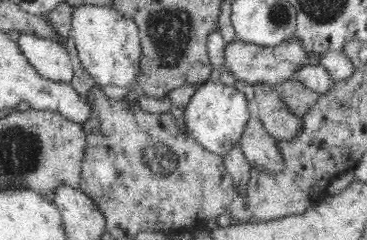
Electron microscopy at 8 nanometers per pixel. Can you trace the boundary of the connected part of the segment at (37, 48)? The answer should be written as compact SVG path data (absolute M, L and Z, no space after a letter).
M21 33L17 44L27 61L43 77L59 82L69 82L73 78L71 58L60 43L32 33Z

